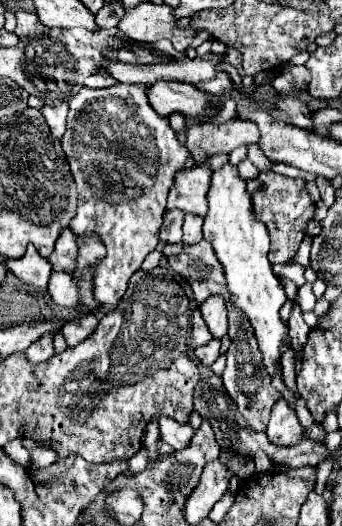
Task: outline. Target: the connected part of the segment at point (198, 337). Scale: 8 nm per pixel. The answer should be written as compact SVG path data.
M199 310L193 312L191 316L191 324L193 324L193 330L191 330L191 348L199 348L203 344L207 344L209 340L213 340L207 324L203 322L203 316Z

